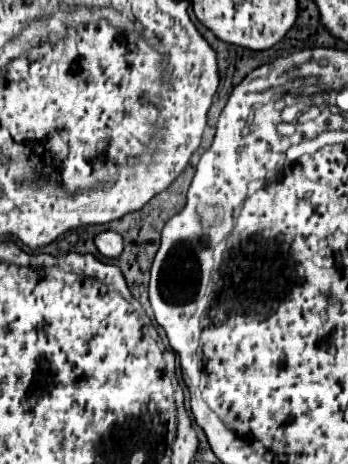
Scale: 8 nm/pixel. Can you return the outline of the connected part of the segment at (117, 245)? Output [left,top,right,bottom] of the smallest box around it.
[95,230,125,258]

